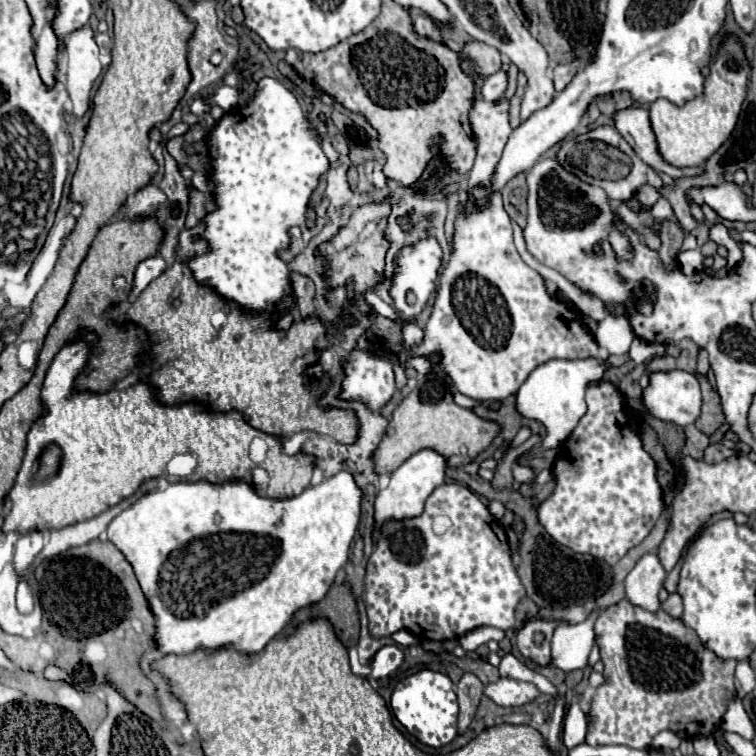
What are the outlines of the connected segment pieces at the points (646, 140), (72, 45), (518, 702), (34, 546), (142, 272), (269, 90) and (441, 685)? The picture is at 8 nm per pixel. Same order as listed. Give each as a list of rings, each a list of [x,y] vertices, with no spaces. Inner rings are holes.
[[[641,106],[637,108],[627,108],[615,114],[615,128],[621,132],[621,136],[629,142],[629,146],[637,152],[637,156],[649,164],[653,170],[669,174],[671,178],[687,178],[687,176],[701,176],[705,170],[701,166],[697,168],[677,168],[669,164],[657,146],[655,132],[651,128],[649,112]]]
[[[85,24],[73,30],[65,38],[65,68],[63,84],[67,86],[69,98],[73,102],[73,114],[81,118],[89,110],[93,82],[103,72],[99,60],[99,46],[95,42],[95,30]]]
[[[499,678],[495,684],[485,686],[485,694],[499,706],[523,706],[537,698],[541,692],[529,682]]]
[[[39,528],[29,530],[27,534],[21,534],[17,544],[15,544],[15,556],[13,556],[13,564],[17,564],[17,572],[27,574],[33,558],[41,552],[45,542],[45,532]]]
[[[153,256],[153,258],[149,258],[149,260],[143,260],[143,262],[137,266],[137,272],[135,272],[135,284],[133,284],[131,296],[137,298],[137,296],[149,286],[149,282],[155,280],[165,268],[167,268],[167,264],[161,260],[161,256]]]
[[[263,78],[263,80],[259,80],[259,88],[257,88],[255,98],[253,98],[245,108],[237,110],[235,114],[227,112],[227,114],[217,122],[217,126],[215,126],[215,128],[211,130],[211,134],[209,134],[209,144],[211,144],[211,150],[209,150],[209,154],[211,154],[211,180],[215,182],[215,202],[217,202],[217,210],[211,212],[211,214],[207,214],[207,218],[205,218],[205,224],[207,224],[207,228],[205,228],[205,238],[209,240],[213,252],[209,252],[209,254],[205,254],[205,256],[195,256],[195,258],[191,258],[191,260],[189,260],[189,268],[191,268],[193,274],[197,276],[197,282],[199,282],[199,284],[209,284],[209,286],[213,286],[221,296],[225,296],[227,300],[235,300],[235,302],[237,302],[241,308],[245,308],[245,310],[267,310],[267,308],[273,308],[273,306],[277,304],[277,300],[281,300],[281,298],[289,292],[289,272],[287,272],[285,262],[283,262],[281,258],[277,258],[277,250],[289,246],[289,228],[291,228],[291,226],[303,226],[303,224],[305,224],[305,208],[307,208],[307,204],[309,204],[309,196],[311,196],[311,192],[315,190],[315,186],[319,184],[321,174],[327,172],[329,160],[327,160],[327,156],[323,154],[323,150],[321,150],[321,146],[319,146],[319,142],[317,142],[317,138],[315,138],[315,132],[309,130],[309,122],[307,122],[307,118],[305,118],[305,114],[303,114],[303,110],[301,110],[301,106],[299,106],[299,102],[297,102],[297,98],[295,98],[281,82],[277,82],[277,80],[273,80],[273,78]]]
[[[421,670],[413,676],[407,676],[401,680],[391,696],[391,710],[395,718],[423,744],[427,746],[445,746],[449,744],[455,734],[457,734],[457,696],[453,690],[453,682],[449,676],[431,672],[431,670]]]

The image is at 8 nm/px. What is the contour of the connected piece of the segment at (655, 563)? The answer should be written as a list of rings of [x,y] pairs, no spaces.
[[[645,554],[639,558],[635,568],[625,578],[627,600],[647,612],[657,612],[661,608],[659,590],[665,580],[665,570],[657,554]]]

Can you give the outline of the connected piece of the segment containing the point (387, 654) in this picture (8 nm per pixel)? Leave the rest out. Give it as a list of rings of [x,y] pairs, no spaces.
[[[383,646],[377,654],[375,654],[375,658],[373,658],[373,662],[371,662],[371,676],[367,676],[367,678],[375,678],[375,680],[379,680],[379,678],[387,678],[391,672],[395,672],[401,664],[405,662],[405,654],[403,654],[403,650],[399,648],[399,646]]]

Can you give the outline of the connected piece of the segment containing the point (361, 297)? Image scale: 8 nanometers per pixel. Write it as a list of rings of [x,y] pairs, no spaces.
[[[391,192],[381,202],[369,202],[369,204],[363,204],[363,206],[355,208],[349,216],[349,222],[345,226],[341,226],[331,240],[327,240],[319,246],[319,254],[327,262],[327,272],[325,272],[327,288],[337,290],[341,286],[353,284],[355,296],[353,296],[353,300],[349,298],[343,304],[343,312],[339,314],[339,320],[337,320],[341,330],[347,328],[347,326],[353,326],[357,322],[357,314],[351,312],[351,306],[357,306],[357,312],[365,318],[369,318],[369,312],[373,310],[371,304],[365,300],[365,292],[373,290],[373,286],[383,282],[385,254],[389,250],[389,240],[385,238],[385,228],[387,228],[387,218],[389,218],[389,212],[391,212],[391,204],[395,200],[397,200],[395,194]]]

